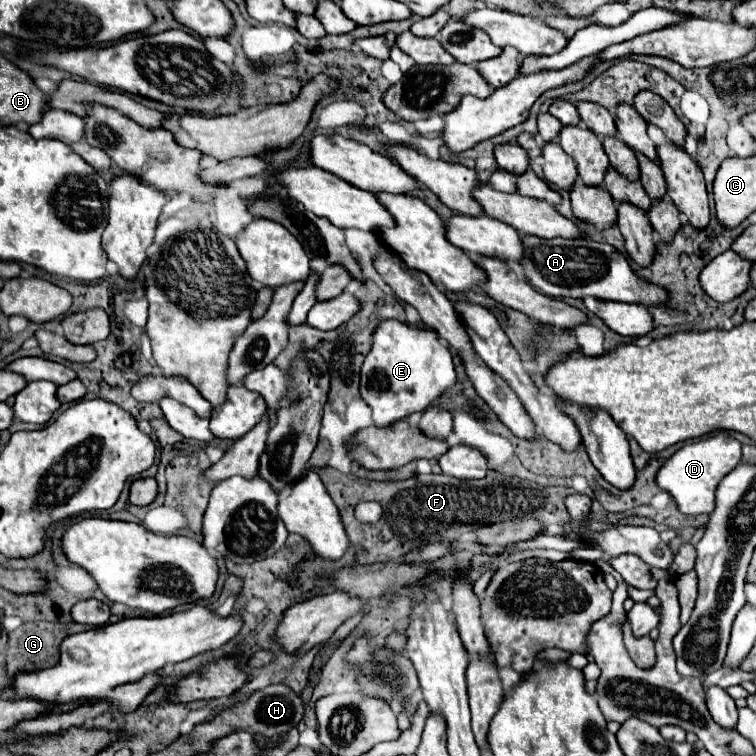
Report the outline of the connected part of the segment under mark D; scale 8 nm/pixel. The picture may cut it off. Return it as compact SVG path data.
M713 432L675 452L657 474L657 484L669 492L683 514L711 514L717 484L741 462L741 442L727 432Z

